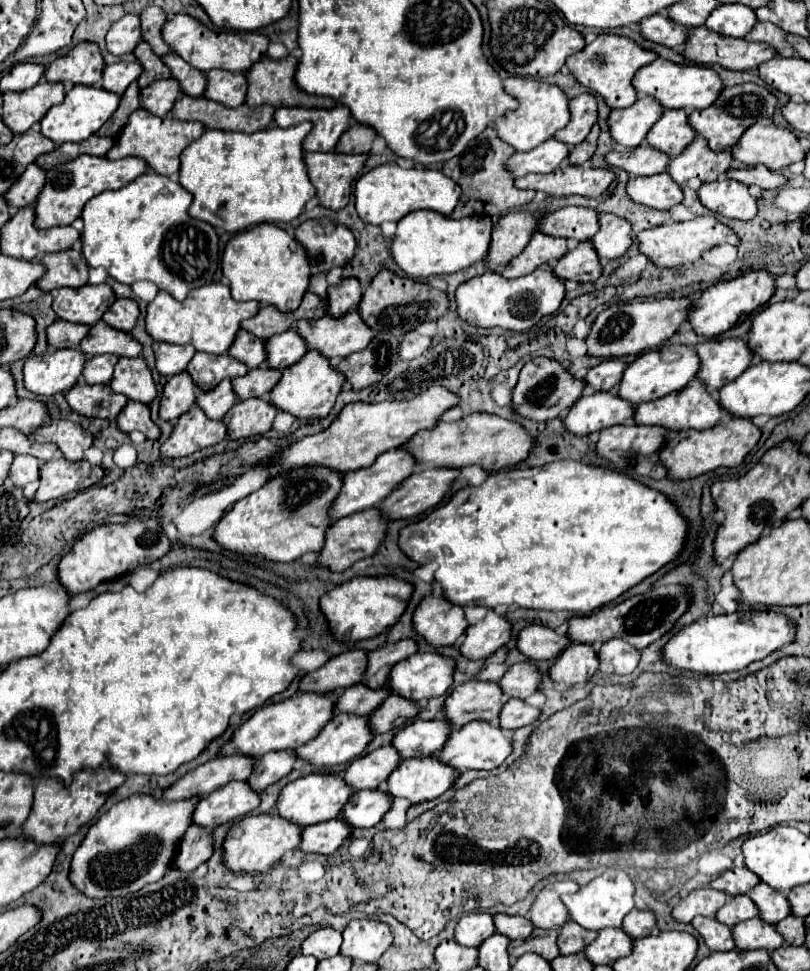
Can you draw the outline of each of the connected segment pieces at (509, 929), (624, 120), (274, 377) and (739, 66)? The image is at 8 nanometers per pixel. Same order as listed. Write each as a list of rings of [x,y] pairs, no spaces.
[[[496,914],[494,916],[496,932],[508,936],[510,940],[526,940],[534,926],[528,920],[528,916],[510,916],[510,914]]]
[[[640,96],[632,106],[612,110],[608,120],[612,140],[628,148],[642,144],[644,136],[650,132],[650,128],[662,116],[662,112],[664,108],[660,108],[660,104],[652,100],[652,96]]]
[[[260,366],[260,368],[250,370],[246,376],[232,378],[232,386],[234,386],[234,392],[240,400],[246,400],[246,398],[264,398],[264,400],[268,400],[270,392],[276,386],[280,376],[282,376],[280,370]]]
[[[698,26],[688,30],[684,56],[696,64],[720,64],[728,70],[754,70],[778,56],[778,52],[770,44],[720,36],[706,26]]]

